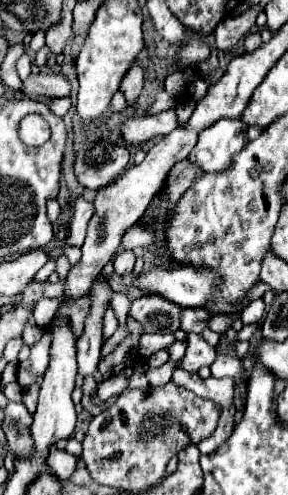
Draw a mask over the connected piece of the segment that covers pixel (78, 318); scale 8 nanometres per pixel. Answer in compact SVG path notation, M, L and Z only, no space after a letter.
M83 297L83 299L77 299L73 303L67 303L61 309L61 315L65 315L71 321L73 333L77 337L83 333L83 321L85 321L87 313L89 313L89 297Z

